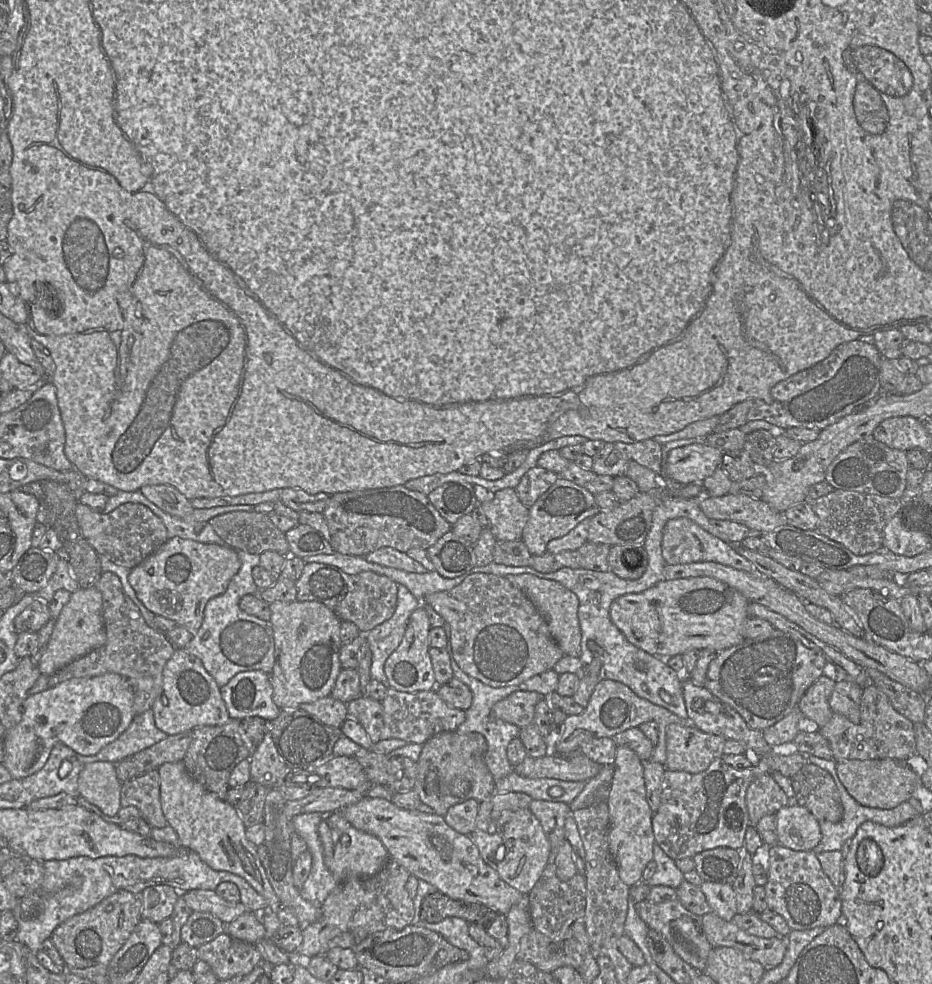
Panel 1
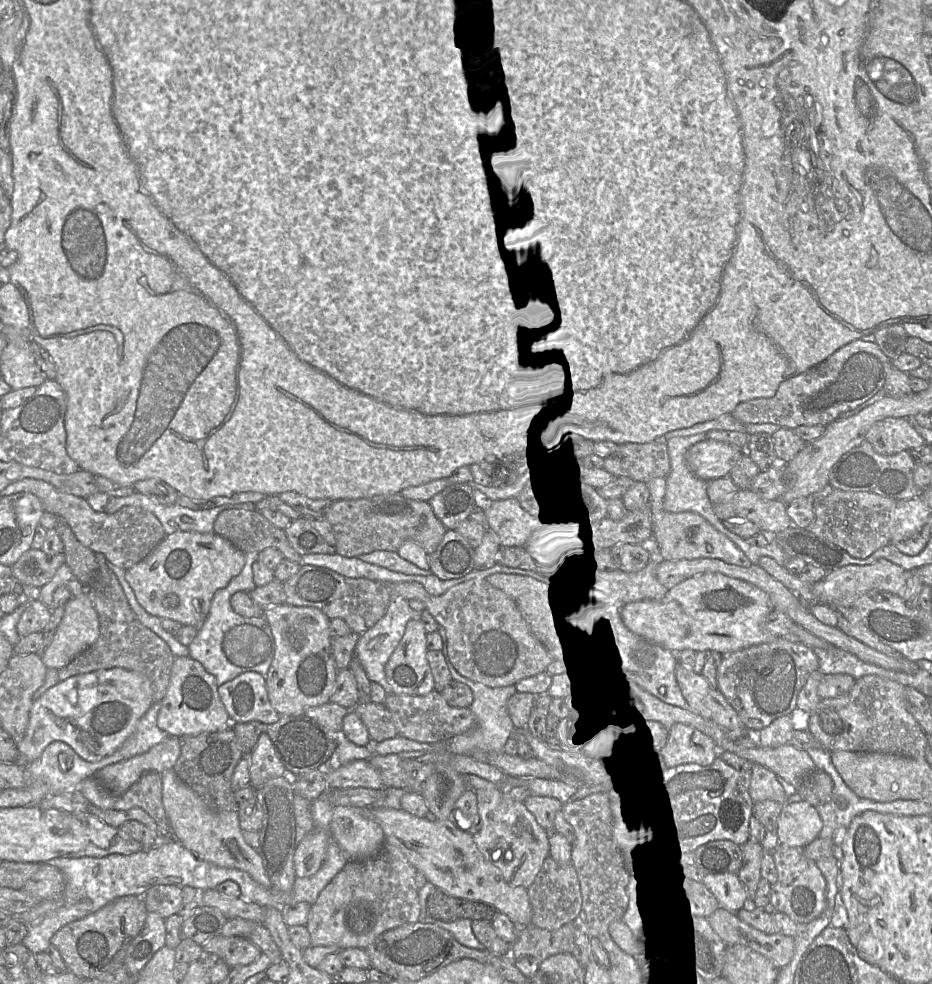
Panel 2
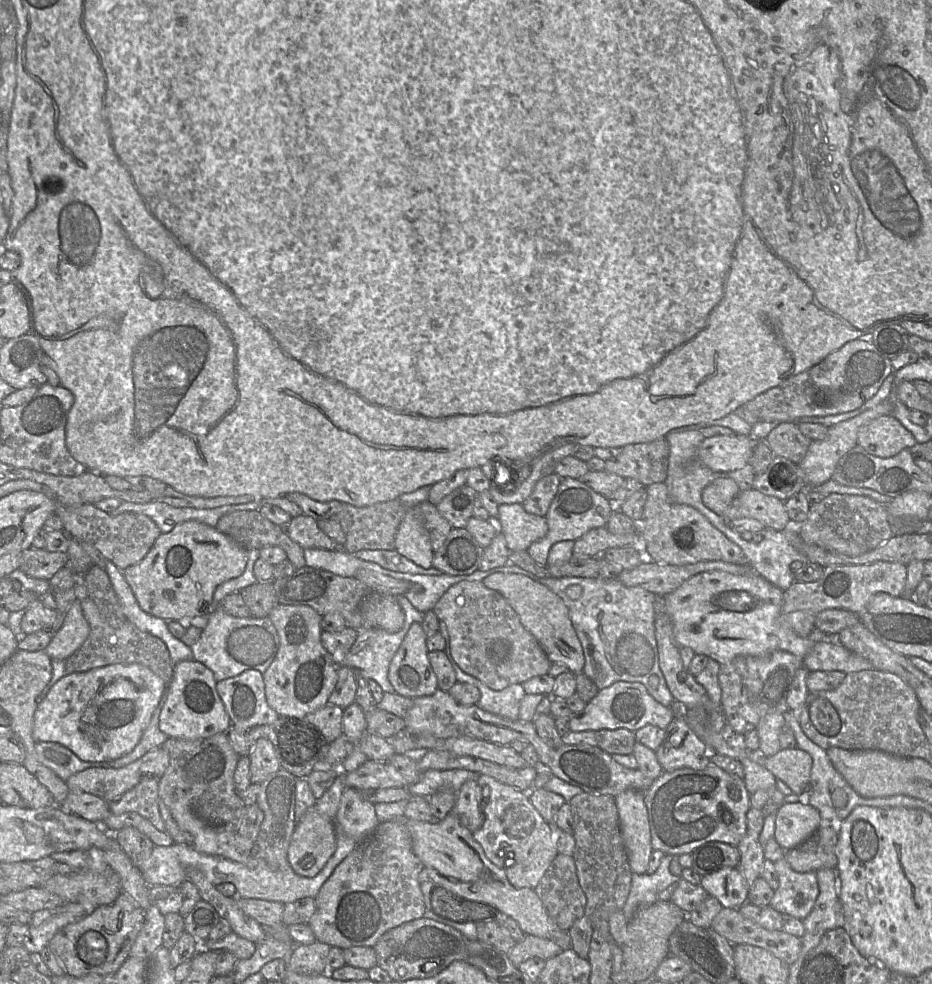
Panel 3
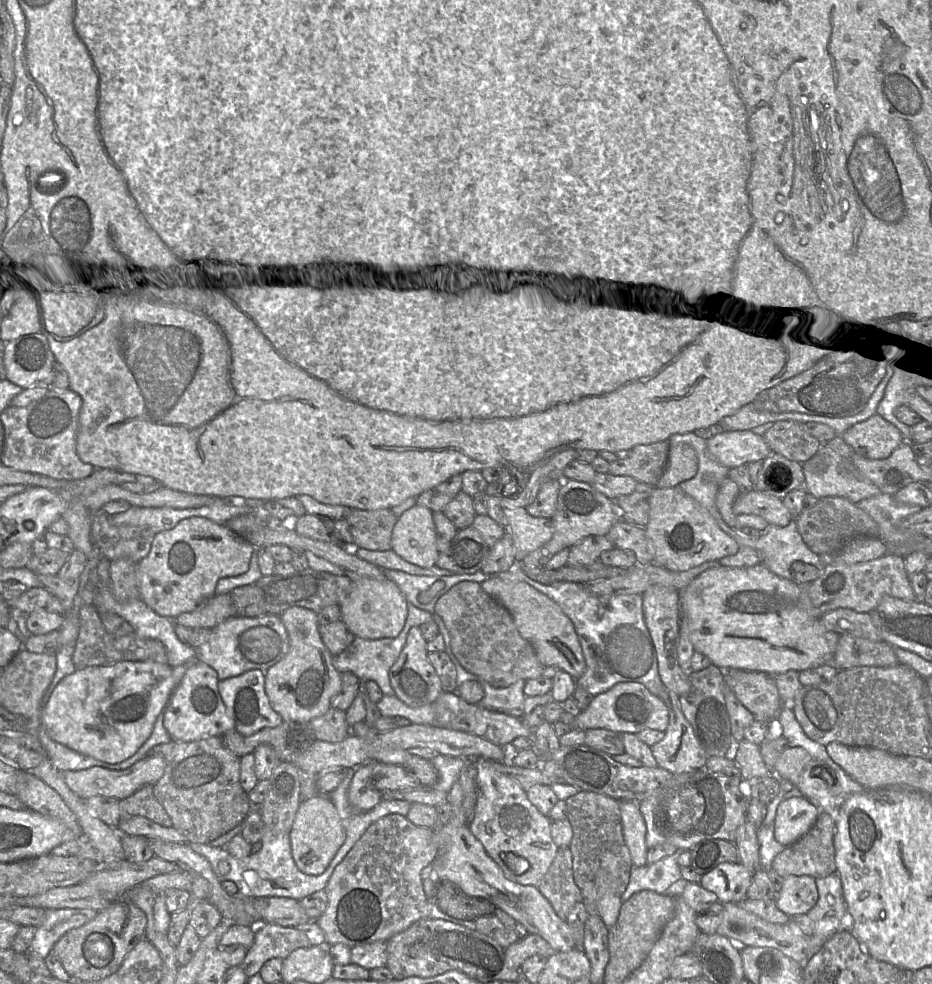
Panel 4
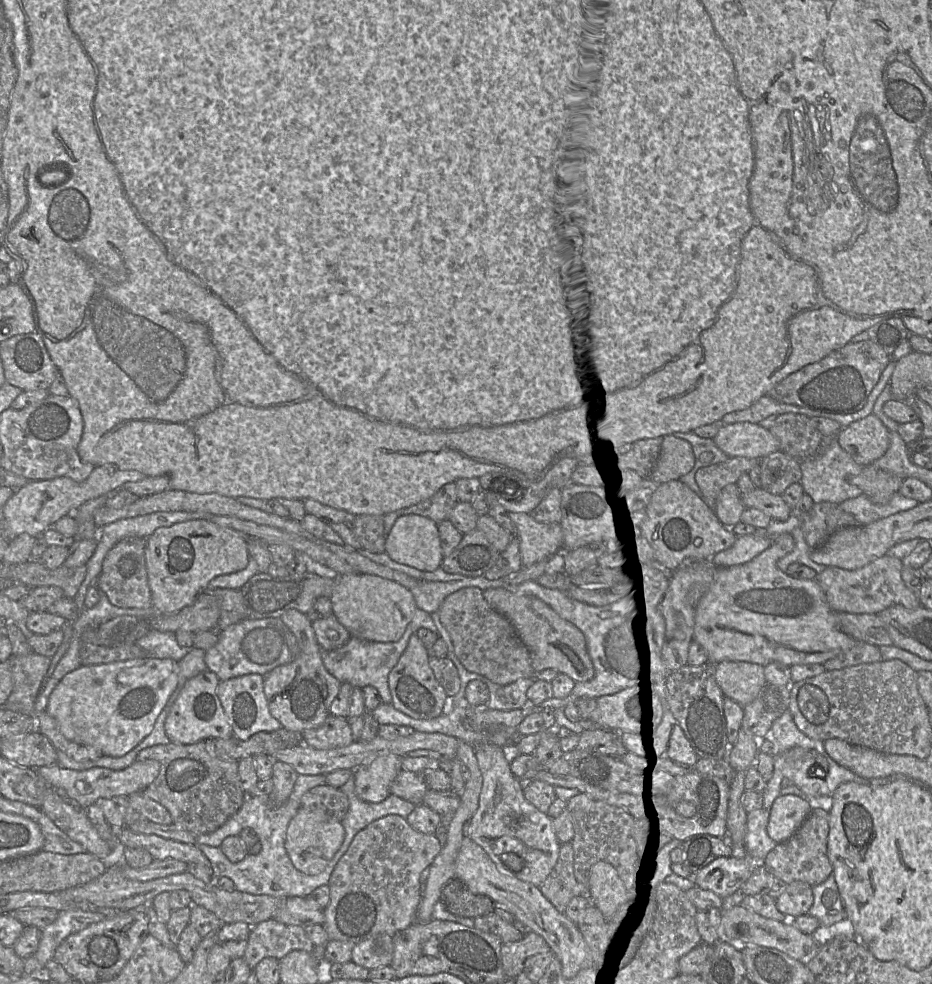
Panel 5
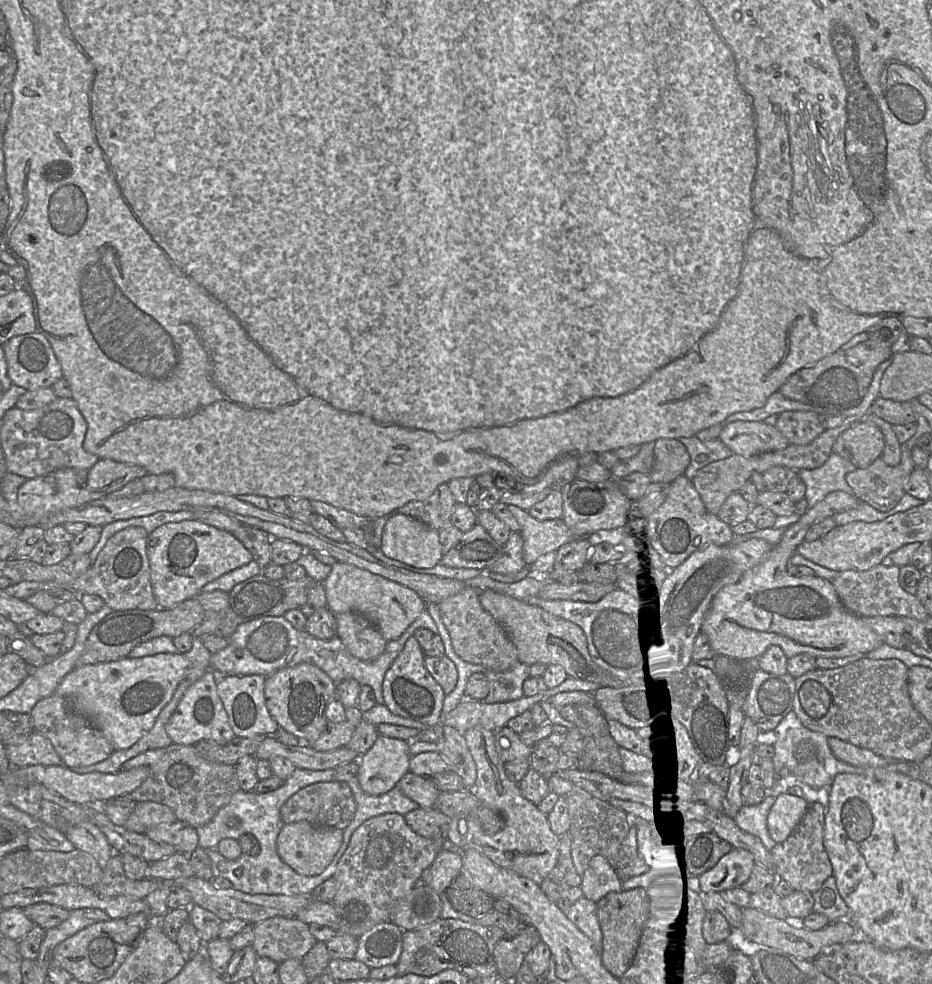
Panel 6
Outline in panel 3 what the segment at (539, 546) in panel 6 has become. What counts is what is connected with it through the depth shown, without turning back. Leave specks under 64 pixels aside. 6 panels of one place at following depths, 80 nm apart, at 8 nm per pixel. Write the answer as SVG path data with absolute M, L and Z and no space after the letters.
M519 503L500 504L497 519L493 521L504 535L510 552L527 550L548 532L546 517L526 512Z

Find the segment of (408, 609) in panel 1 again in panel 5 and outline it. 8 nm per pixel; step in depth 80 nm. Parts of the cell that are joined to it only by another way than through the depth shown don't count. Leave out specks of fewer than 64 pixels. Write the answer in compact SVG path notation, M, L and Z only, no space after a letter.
M417 607L411 622L399 640L395 642L375 642L351 637L345 645L335 650L322 650L321 657L323 664L327 671L341 684L349 683L354 688L360 689L371 685L378 690L383 703L391 703L392 697L388 686L388 675L406 649L411 635L420 628L427 628L432 632L438 633L431 615Z

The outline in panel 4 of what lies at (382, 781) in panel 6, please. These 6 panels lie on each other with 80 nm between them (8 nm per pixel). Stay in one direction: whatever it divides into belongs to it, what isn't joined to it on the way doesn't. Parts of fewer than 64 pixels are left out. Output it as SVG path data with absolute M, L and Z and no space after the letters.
M368 761L352 771L347 799L353 812L369 811L382 801L382 793L371 783L373 766L374 761Z

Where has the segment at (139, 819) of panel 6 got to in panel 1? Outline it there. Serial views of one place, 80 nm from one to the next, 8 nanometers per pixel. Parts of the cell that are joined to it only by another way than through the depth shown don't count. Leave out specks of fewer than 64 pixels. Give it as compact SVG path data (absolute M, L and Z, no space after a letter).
M151 770L123 783L121 808L134 806L152 828L164 828L168 822L164 816L161 796L161 778L158 770Z

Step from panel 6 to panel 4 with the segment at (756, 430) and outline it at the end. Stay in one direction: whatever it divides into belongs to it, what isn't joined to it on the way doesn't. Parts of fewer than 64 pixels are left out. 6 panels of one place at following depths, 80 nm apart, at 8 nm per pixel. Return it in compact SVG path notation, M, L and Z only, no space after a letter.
M725 430L708 439L707 445L710 454L729 470L772 454L765 438L752 430Z

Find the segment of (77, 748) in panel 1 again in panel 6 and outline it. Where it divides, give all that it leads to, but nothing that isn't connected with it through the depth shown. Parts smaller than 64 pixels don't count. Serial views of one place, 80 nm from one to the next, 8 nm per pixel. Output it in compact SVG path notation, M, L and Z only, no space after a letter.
M160 653L154 656L146 656L141 658L123 658L116 661L106 663L99 663L94 665L77 666L72 672L68 673L59 683L55 690L55 694L66 698L71 704L72 708L90 721L110 742L115 751L128 749L133 746L140 738L142 738L148 731L152 729L161 710L171 700L177 686L186 677L190 669L190 662L186 655L182 653Z

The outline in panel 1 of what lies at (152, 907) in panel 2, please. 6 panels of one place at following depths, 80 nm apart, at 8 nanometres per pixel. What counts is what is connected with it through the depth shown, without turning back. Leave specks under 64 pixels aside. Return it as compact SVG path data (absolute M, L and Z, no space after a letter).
M154 885L146 888L140 898L142 900L142 918L160 924L171 918L175 904L181 893L168 885Z

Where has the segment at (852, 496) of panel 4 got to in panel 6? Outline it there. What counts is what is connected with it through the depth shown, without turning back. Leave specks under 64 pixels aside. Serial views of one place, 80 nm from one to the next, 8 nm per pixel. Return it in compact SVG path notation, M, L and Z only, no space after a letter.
M832 452L822 466L797 471L806 485L805 499L809 509L833 491L844 491L854 495L853 489L846 481L846 475L856 469L852 462Z

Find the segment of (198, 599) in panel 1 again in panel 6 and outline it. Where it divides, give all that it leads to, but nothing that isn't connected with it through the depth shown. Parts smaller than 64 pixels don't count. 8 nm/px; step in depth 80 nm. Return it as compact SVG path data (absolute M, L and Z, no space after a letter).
M197 520L169 522L156 528L148 536L147 554L153 594L161 609L196 598L205 585L253 560L232 533Z

